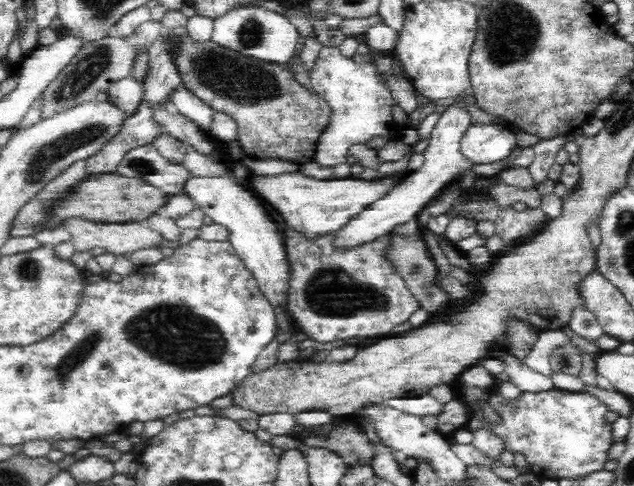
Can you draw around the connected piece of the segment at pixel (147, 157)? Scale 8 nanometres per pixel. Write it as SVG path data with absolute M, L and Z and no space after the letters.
M153 144L128 151L117 172L124 177L149 182L166 196L186 194L186 185L193 178L190 168L170 162Z

